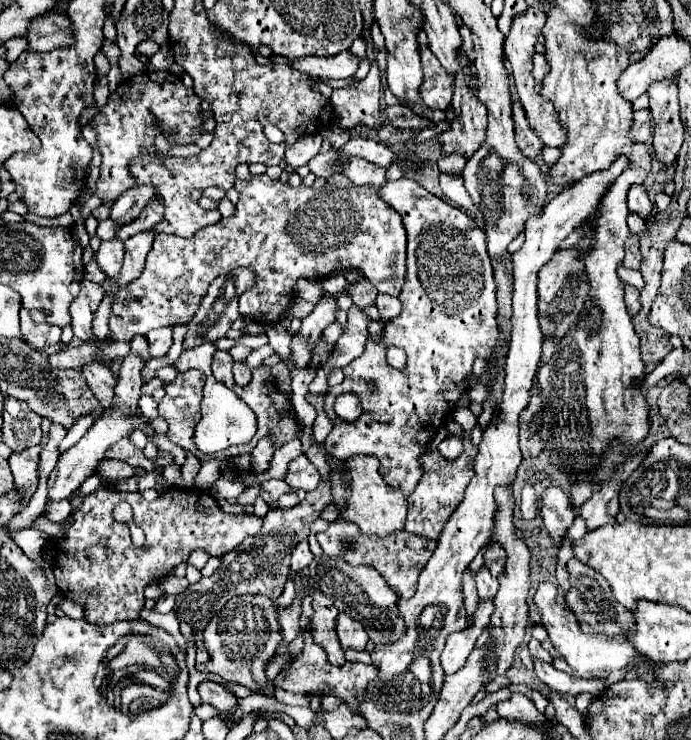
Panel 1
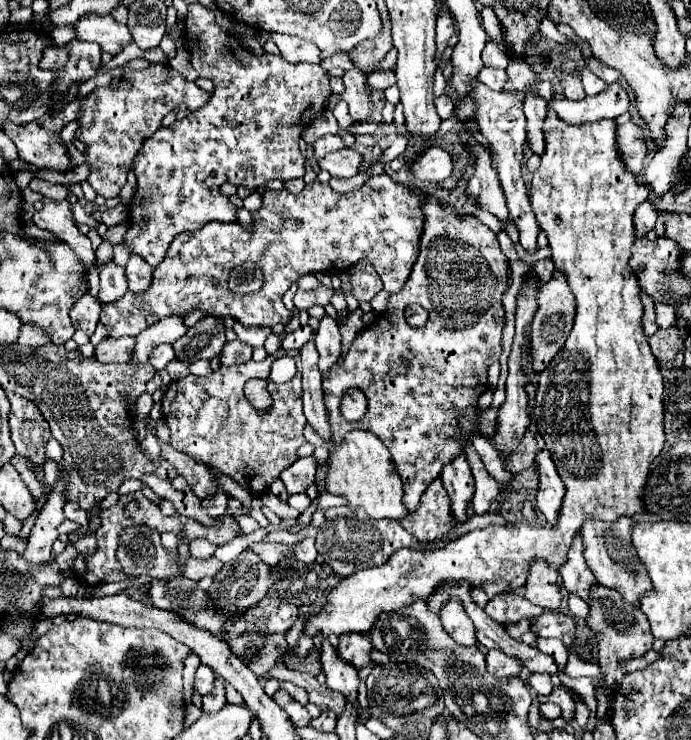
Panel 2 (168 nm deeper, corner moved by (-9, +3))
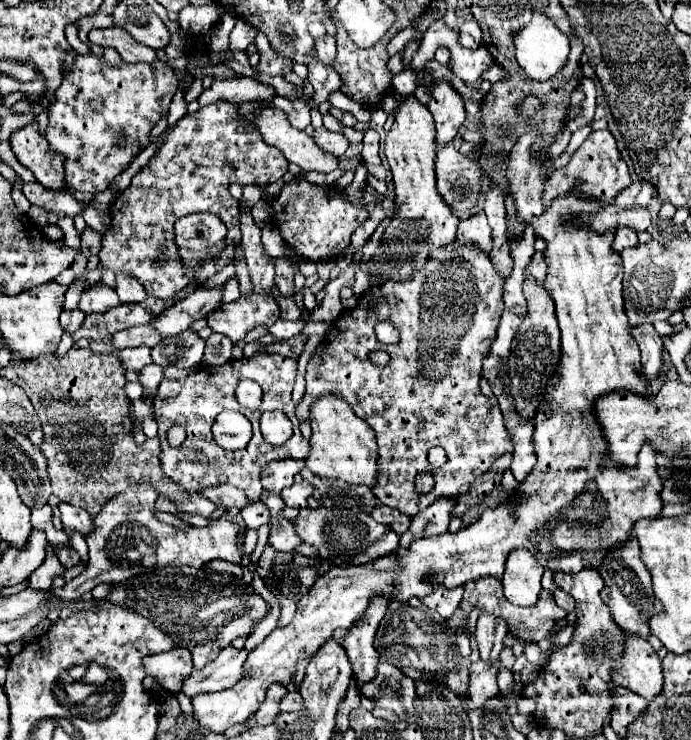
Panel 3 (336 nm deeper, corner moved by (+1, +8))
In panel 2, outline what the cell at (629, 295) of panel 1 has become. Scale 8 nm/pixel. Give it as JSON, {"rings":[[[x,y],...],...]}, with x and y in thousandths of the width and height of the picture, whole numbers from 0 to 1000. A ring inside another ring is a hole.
{"rings":[[[926,399],[929,401],[929,409],[932,409],[932,428],[929,428],[929,445],[932,445],[932,453],[935,455],[944,455],[949,447],[952,447],[952,439],[949,439],[949,428],[946,428],[946,409],[935,401],[935,399]]]}

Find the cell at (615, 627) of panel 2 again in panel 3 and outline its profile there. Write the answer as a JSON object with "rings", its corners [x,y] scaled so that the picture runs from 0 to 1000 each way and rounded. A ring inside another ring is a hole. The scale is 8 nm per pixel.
{"rings":[[[929,862],[906,865],[891,895],[894,895],[894,900],[886,905],[886,922],[889,924],[912,930],[915,935],[932,941],[935,946],[944,946],[949,938],[955,938],[955,930],[958,930],[958,897],[955,897],[955,889],[949,886],[946,876],[938,870],[938,865],[929,865]]]}

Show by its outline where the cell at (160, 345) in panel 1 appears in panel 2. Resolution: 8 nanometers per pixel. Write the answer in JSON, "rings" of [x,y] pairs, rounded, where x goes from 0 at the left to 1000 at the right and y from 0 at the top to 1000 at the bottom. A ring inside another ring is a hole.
{"rings":[[[237,464],[237,466],[229,466],[229,472],[223,472],[214,482],[214,491],[226,499],[226,501],[234,501],[246,488],[252,485],[252,477],[249,477],[249,466]]]}

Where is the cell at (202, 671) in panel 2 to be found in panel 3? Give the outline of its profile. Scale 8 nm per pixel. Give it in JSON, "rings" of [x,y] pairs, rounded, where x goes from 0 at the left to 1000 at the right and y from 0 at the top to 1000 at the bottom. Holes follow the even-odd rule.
{"rings":[[[252,876],[246,881],[208,889],[211,911],[223,914],[243,935],[258,935],[260,924],[278,911],[278,884],[269,876]]]}

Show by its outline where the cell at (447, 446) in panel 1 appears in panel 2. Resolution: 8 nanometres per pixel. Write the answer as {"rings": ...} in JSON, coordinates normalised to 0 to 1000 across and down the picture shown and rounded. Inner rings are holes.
{"rings":[[[663,618],[651,628],[645,628],[645,634],[640,636],[640,653],[645,655],[654,680],[651,691],[657,696],[657,704],[671,707],[677,701],[674,688],[686,672],[686,645],[674,618]]]}

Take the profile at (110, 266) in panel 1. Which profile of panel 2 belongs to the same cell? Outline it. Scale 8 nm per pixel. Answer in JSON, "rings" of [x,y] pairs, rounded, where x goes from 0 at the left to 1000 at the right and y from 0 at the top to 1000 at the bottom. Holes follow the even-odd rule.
{"rings":[[[159,353],[145,369],[145,396],[139,404],[145,409],[165,409],[182,393],[185,388],[182,388],[182,374],[179,374],[179,361],[171,361],[165,358],[165,353]]]}

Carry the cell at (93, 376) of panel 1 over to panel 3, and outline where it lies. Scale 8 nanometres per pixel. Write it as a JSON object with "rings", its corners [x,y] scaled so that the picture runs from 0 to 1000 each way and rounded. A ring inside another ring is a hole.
{"rings":[[[318,654],[313,659],[295,659],[295,665],[289,665],[295,673],[304,673],[310,681],[321,681],[327,686],[342,684],[350,686],[359,681],[359,673],[353,665],[347,665],[342,657],[336,654]]]}

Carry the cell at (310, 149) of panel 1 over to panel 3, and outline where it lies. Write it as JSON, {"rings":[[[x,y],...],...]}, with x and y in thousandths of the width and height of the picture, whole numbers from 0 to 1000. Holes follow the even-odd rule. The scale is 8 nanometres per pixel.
{"rings":[[[472,173],[454,176],[454,184],[452,184],[452,186],[454,186],[454,192],[457,192],[460,200],[466,200],[469,205],[478,205],[478,208],[483,208],[483,211],[495,211],[495,208],[507,200],[504,189],[501,189],[495,181],[478,178],[478,176],[472,176]]]}

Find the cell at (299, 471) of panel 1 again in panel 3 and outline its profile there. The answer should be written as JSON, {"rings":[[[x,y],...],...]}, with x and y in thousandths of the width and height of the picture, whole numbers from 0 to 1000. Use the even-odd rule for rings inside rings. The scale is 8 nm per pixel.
{"rings":[[[397,622],[379,635],[379,657],[397,668],[425,654],[425,643],[440,632],[440,622]]]}

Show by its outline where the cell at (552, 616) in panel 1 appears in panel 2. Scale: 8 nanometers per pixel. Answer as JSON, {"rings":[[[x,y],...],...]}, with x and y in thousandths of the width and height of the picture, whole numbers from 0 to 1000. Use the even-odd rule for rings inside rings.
{"rings":[[[773,755],[764,764],[764,782],[758,788],[758,807],[767,815],[784,818],[787,823],[802,826],[810,820],[810,788],[808,772],[796,769],[796,764],[784,755]]]}

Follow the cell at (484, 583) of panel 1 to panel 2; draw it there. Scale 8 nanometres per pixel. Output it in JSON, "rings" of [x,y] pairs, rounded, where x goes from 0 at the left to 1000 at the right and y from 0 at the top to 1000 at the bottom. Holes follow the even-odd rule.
{"rings":[[[747,799],[741,801],[726,801],[718,804],[712,812],[706,812],[703,818],[703,831],[712,834],[718,842],[724,845],[735,845],[735,842],[750,842],[758,834],[781,834],[787,828],[784,820],[779,818],[767,818],[755,804],[750,804]]]}

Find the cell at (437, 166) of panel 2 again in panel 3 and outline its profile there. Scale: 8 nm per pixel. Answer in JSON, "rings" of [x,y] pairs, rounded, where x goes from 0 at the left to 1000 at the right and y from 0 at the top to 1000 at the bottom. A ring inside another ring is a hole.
{"rings":[[[654,195],[631,205],[631,246],[643,273],[663,284],[663,289],[680,289],[689,278],[695,259],[698,227],[692,219],[677,216]]]}

